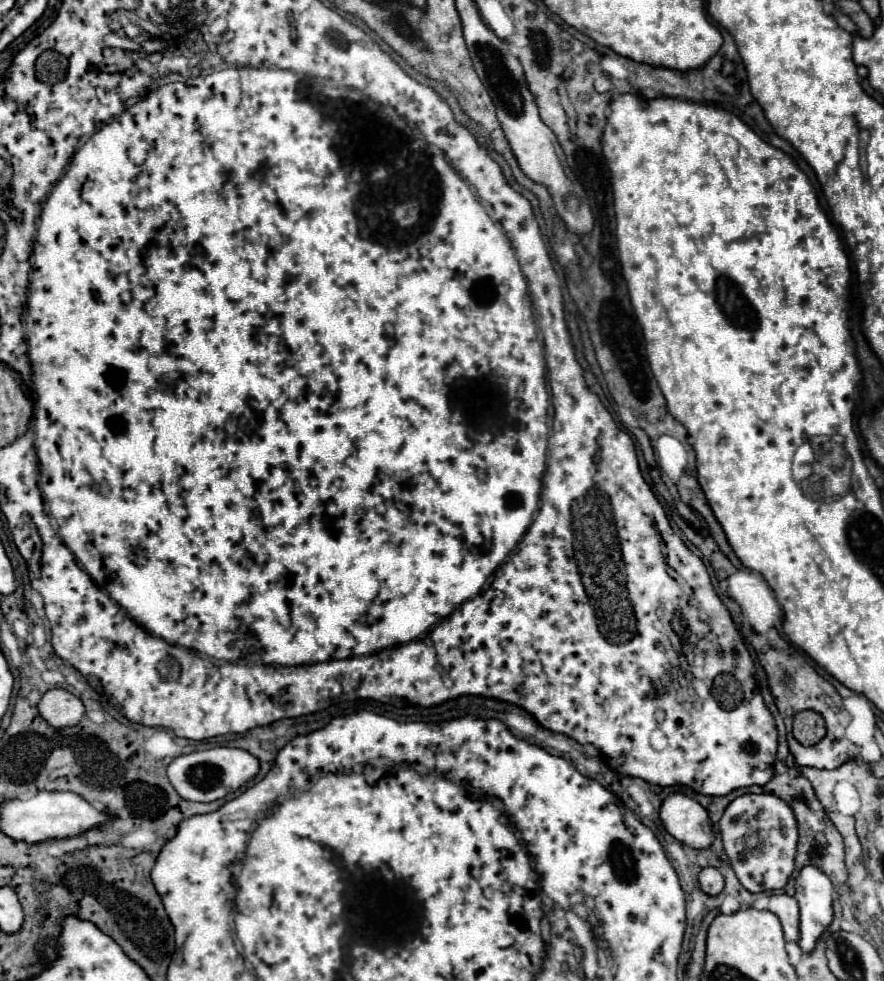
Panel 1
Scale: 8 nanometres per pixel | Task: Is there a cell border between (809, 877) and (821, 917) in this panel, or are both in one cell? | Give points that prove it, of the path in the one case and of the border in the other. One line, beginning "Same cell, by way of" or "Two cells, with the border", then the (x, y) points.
Same cell, by way of (812, 896)

